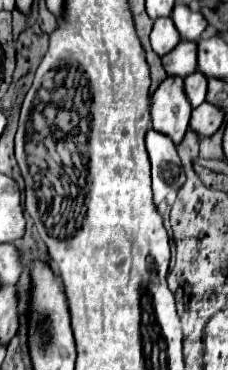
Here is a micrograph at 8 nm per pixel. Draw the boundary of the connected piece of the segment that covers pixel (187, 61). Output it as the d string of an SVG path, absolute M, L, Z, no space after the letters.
M180 41L180 45L176 45L176 49L172 49L172 53L162 57L166 73L186 77L188 73L196 71L196 67L198 67L196 53L198 53L198 47L194 41Z

